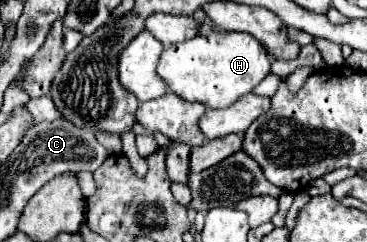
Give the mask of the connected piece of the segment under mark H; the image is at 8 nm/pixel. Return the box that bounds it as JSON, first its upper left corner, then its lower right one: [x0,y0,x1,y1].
[158,30,270,108]

